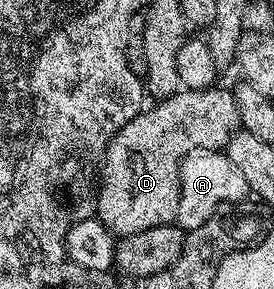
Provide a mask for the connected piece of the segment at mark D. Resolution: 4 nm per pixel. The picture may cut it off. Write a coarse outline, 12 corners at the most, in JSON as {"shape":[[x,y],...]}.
{"shape":[[179,90],[110,139],[96,216],[175,223],[189,152],[239,131],[233,91]]}

